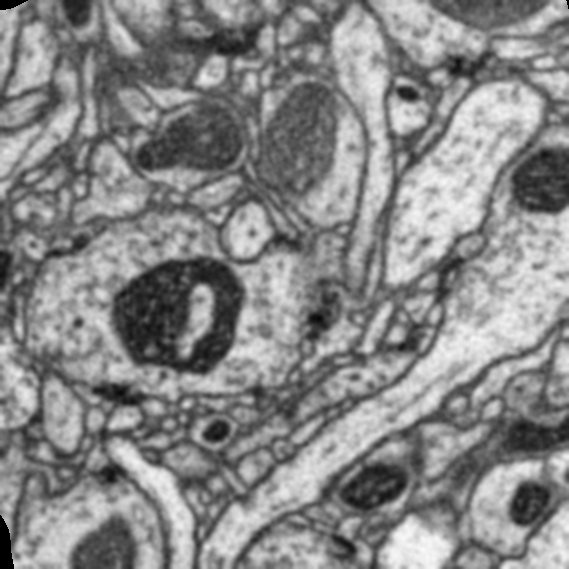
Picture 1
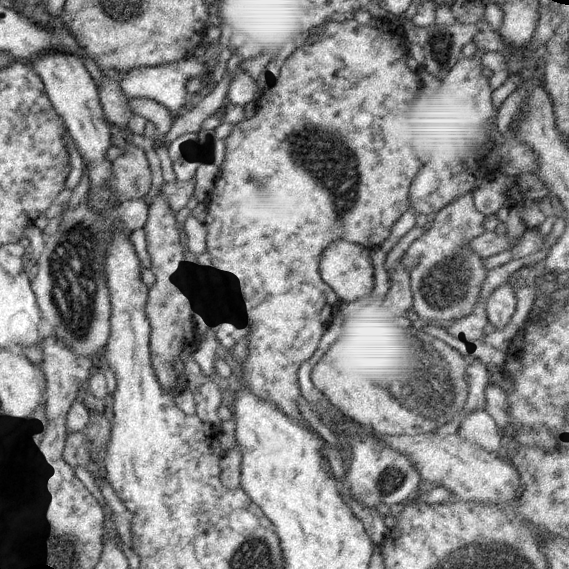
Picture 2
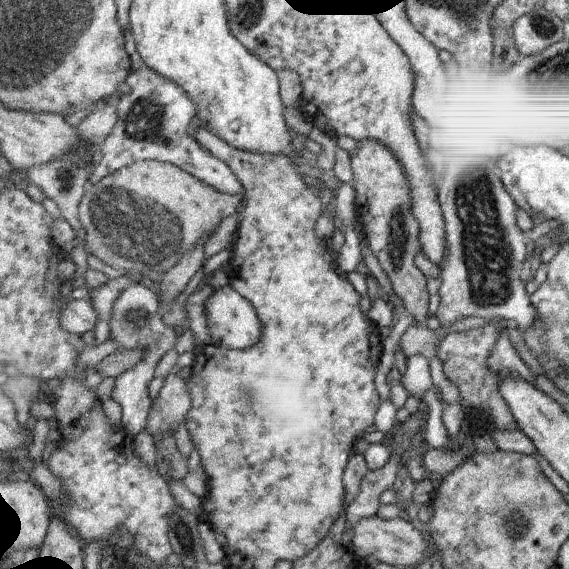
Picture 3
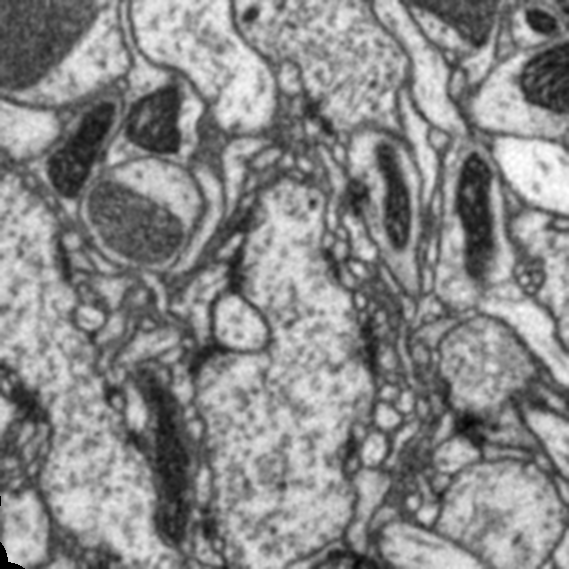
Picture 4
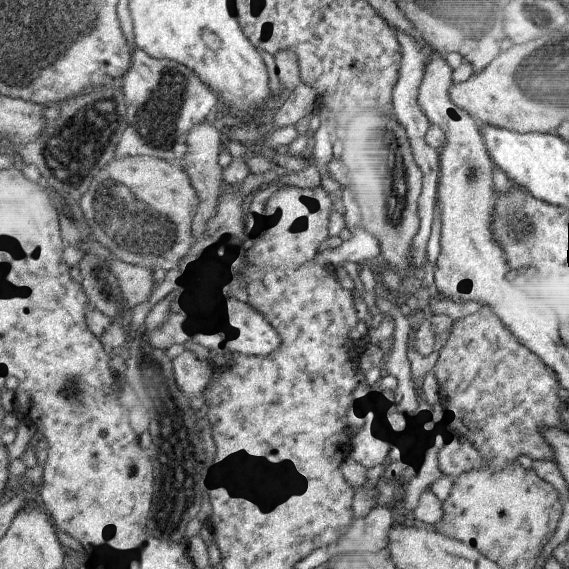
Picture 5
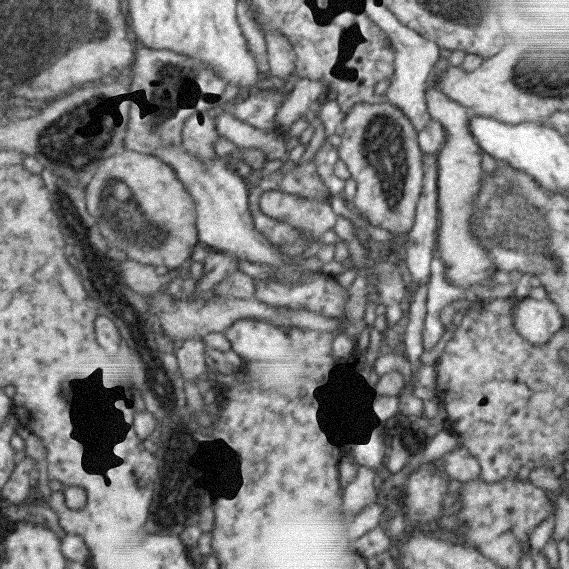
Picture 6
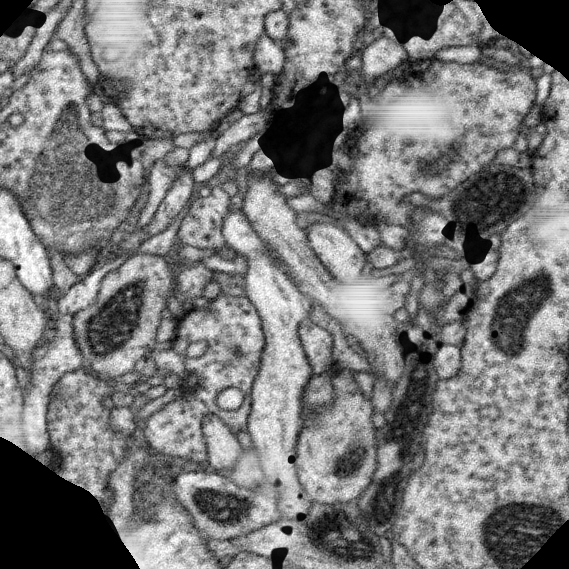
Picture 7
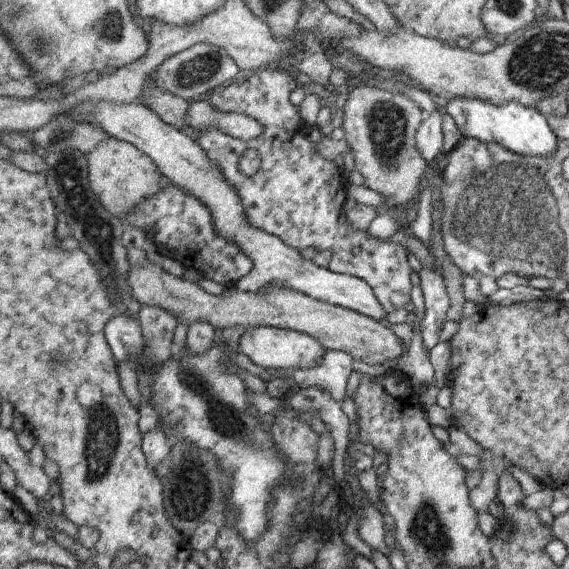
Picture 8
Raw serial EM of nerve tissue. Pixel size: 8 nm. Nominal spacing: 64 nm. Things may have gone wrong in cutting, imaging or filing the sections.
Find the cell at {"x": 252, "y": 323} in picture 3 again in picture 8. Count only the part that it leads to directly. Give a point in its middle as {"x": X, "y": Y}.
{"x": 269, "y": 347}

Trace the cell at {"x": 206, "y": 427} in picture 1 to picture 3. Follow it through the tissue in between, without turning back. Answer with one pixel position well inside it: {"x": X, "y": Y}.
{"x": 417, "y": 381}

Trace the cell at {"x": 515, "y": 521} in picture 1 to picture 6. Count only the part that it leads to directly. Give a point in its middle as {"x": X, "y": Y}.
{"x": 555, "y": 72}

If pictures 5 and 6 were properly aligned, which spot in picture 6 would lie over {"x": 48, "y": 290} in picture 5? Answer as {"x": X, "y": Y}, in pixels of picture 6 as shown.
{"x": 48, "y": 290}

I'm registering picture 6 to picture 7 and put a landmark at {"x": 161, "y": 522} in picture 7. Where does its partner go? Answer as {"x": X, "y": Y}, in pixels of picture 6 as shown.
{"x": 217, "y": 26}

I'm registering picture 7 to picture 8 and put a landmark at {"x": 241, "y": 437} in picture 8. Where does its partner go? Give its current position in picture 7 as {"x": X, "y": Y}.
{"x": 419, "y": 200}

